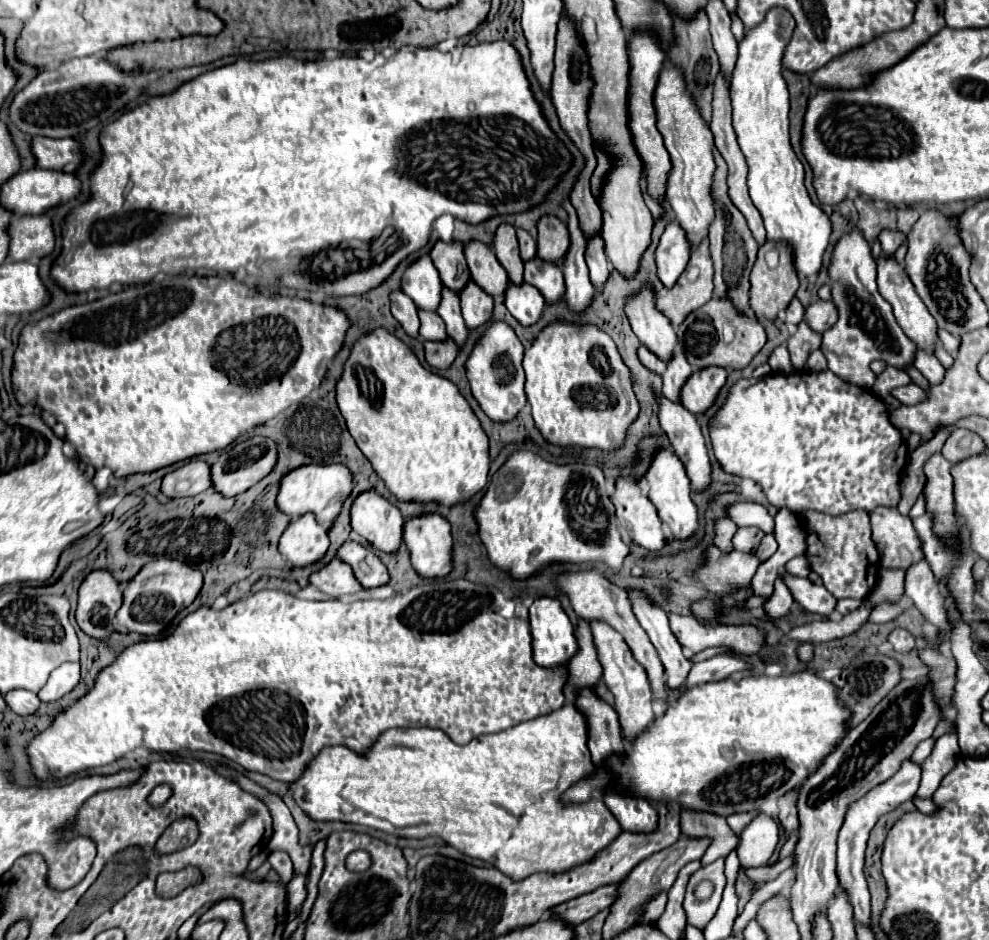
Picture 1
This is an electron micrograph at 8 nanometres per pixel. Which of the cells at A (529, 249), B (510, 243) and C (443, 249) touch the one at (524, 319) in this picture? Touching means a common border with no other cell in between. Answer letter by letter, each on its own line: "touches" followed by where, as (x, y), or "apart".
A: apart
B: touches (516, 283)
C: apart

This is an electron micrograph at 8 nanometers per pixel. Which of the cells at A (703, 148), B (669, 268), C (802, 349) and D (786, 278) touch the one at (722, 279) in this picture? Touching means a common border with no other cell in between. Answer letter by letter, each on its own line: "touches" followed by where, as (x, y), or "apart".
A: touches (710, 192)
B: apart
C: apart
D: touches (755, 258)

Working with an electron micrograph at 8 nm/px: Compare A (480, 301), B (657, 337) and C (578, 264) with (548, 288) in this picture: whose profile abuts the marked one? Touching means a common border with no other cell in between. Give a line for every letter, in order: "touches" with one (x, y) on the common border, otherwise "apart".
A: apart
B: apart
C: touches (563, 280)

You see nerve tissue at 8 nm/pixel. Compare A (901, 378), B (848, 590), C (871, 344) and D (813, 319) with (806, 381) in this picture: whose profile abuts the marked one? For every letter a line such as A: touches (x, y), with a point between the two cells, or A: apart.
A: touches (875, 393)
B: touches (830, 514)
C: touches (847, 381)
D: apart

